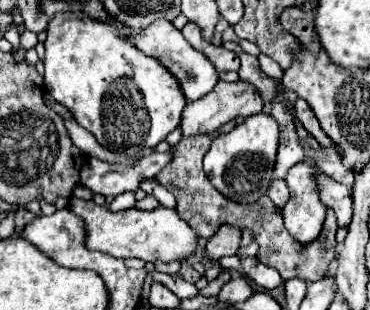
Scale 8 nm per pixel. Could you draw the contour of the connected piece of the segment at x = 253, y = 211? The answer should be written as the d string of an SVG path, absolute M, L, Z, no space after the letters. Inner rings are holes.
M218 133L206 135L206 137L194 137L192 143L188 139L182 139L182 143L178 143L176 151L174 151L176 159L172 159L172 163L156 177L158 183L164 185L176 197L178 215L190 223L190 227L196 231L198 237L204 237L204 239L210 239L224 223L234 225L238 229L252 229L254 241L260 245L258 261L264 263L266 267L274 267L282 275L282 279L300 277L306 283L324 279L328 275L328 267L330 267L332 259L336 257L336 227L338 225L336 225L334 211L328 209L328 215L324 221L324 231L320 233L320 239L316 239L314 243L308 243L308 247L296 245L292 235L288 235L288 231L284 229L282 215L278 215L278 209L274 207L272 199L258 199L252 205L236 205L236 203L224 199L224 195L220 195L210 185L210 181L202 169L202 157L208 153L214 137L218 137ZM190 163L194 163L194 165L190 165Z

